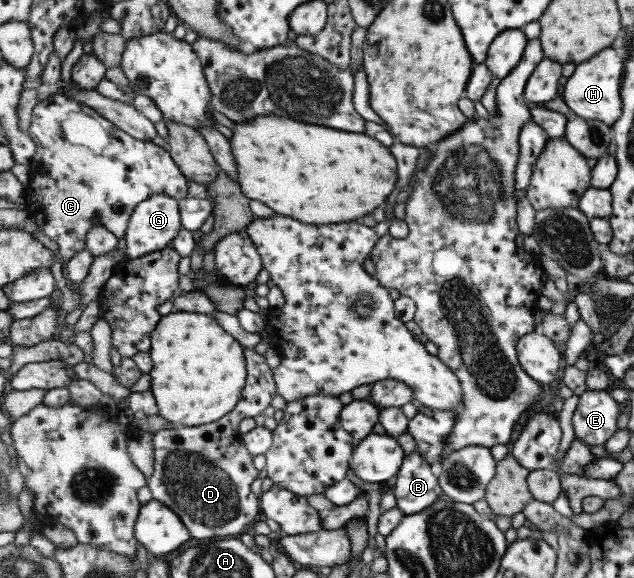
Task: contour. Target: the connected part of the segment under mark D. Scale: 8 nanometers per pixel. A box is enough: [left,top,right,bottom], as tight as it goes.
[148,348,277,538]

